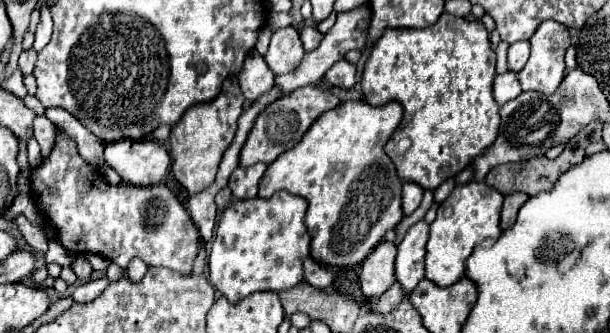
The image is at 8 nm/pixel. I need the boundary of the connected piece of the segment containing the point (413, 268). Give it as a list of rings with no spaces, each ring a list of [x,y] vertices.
[[[419,220],[409,228],[403,242],[397,246],[397,260],[395,260],[395,278],[401,284],[405,294],[411,294],[413,288],[425,278],[423,276],[423,248],[427,242],[429,224]]]

